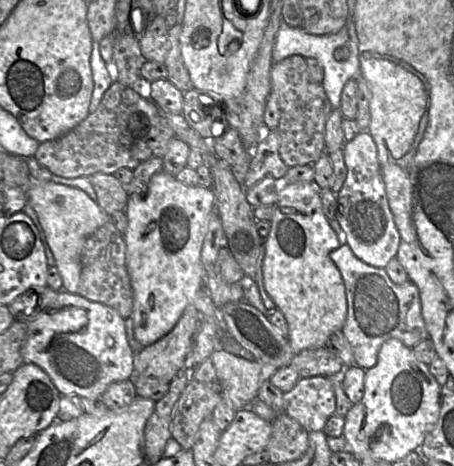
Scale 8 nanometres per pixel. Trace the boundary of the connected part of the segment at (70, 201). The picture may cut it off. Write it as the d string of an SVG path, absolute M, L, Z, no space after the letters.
M30 174L30 181L25 188L28 202L35 211L45 232L62 281L63 290L77 294L81 274L81 255L85 241L96 229L111 221L96 201L84 191L54 183L53 181L38 181Z

